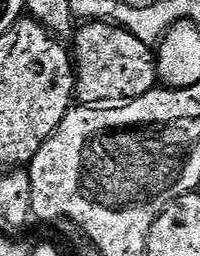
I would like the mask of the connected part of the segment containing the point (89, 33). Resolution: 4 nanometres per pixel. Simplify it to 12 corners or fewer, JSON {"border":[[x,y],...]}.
{"border":[[109,21],[73,34],[76,101],[135,101],[159,80],[147,42]]}

